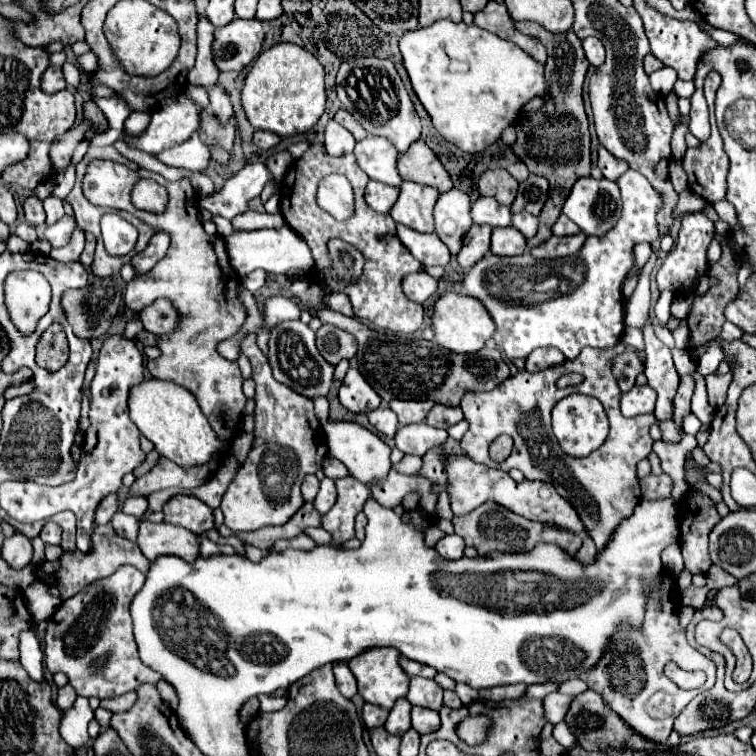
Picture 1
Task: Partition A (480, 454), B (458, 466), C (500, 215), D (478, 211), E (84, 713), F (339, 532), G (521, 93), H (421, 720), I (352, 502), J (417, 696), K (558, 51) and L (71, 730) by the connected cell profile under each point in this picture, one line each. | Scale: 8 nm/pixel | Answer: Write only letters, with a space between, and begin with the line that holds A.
A
B
C D
E L
F I
G
H
J
K

